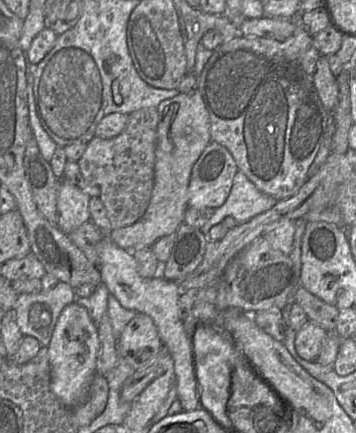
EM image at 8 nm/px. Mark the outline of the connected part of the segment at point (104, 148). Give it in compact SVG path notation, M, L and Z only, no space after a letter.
M142 108L128 114L124 130L113 138L93 137L78 160L83 178L100 189L112 230L133 225L148 208L153 186L156 160L156 108Z

